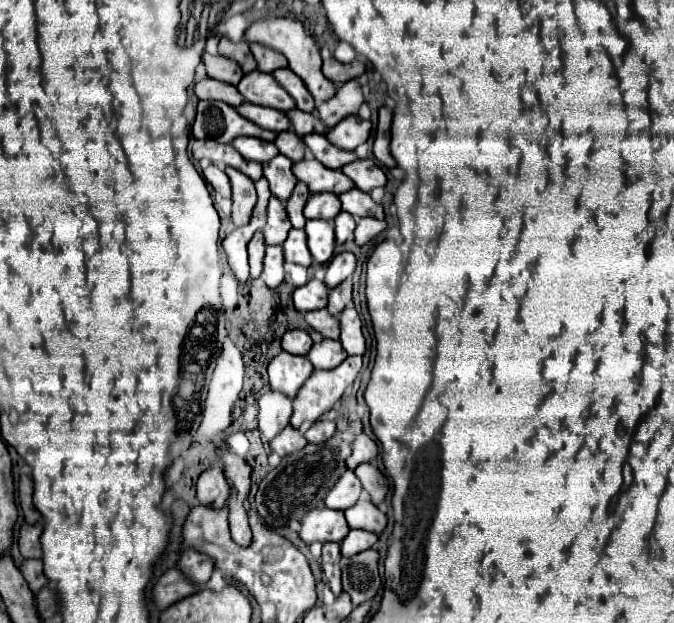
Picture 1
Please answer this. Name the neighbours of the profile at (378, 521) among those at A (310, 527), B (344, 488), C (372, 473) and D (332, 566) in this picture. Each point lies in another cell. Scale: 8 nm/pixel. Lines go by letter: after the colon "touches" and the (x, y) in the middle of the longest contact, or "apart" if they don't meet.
A: touches (346, 520)
B: touches (353, 505)
C: touches (373, 503)
D: apart

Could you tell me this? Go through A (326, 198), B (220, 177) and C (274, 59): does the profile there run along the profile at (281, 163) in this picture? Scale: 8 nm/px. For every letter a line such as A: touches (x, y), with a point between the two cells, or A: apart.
A: apart
B: apart
C: apart

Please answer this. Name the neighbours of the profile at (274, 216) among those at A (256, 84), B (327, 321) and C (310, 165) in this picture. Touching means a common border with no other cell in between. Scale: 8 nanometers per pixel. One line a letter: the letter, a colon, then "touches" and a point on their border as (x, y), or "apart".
A: apart
B: apart
C: apart

